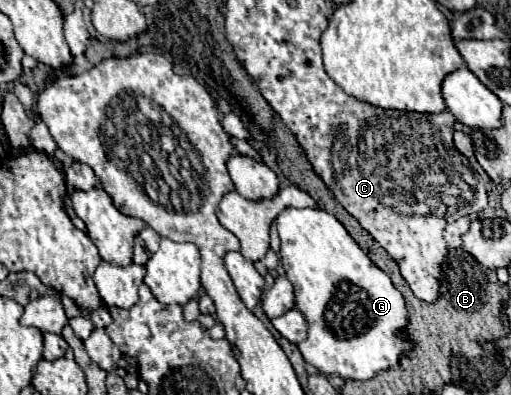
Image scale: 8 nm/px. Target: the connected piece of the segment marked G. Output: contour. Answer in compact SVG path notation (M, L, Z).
M285 209L277 215L281 239L281 261L289 279L297 287L297 307L307 317L307 339L297 343L303 359L321 375L339 375L343 379L373 379L379 371L393 369L401 357L413 351L413 341L407 335L409 311L403 295L395 289L389 275L381 271L367 253L357 245L349 231L323 209Z

